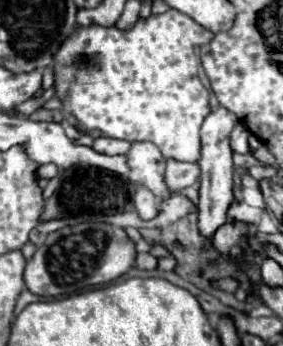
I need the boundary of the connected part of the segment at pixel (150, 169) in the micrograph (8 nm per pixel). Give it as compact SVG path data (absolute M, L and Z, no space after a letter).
M145 141L145 143L131 143L131 149L127 151L127 165L129 165L129 181L135 185L145 185L151 189L157 197L169 197L171 193L165 187L163 171L165 171L167 159L161 155L161 151Z

